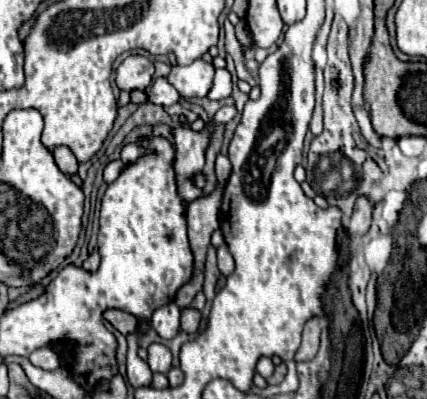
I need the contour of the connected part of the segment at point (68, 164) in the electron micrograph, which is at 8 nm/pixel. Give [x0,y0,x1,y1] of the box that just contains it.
[52,146,78,176]

